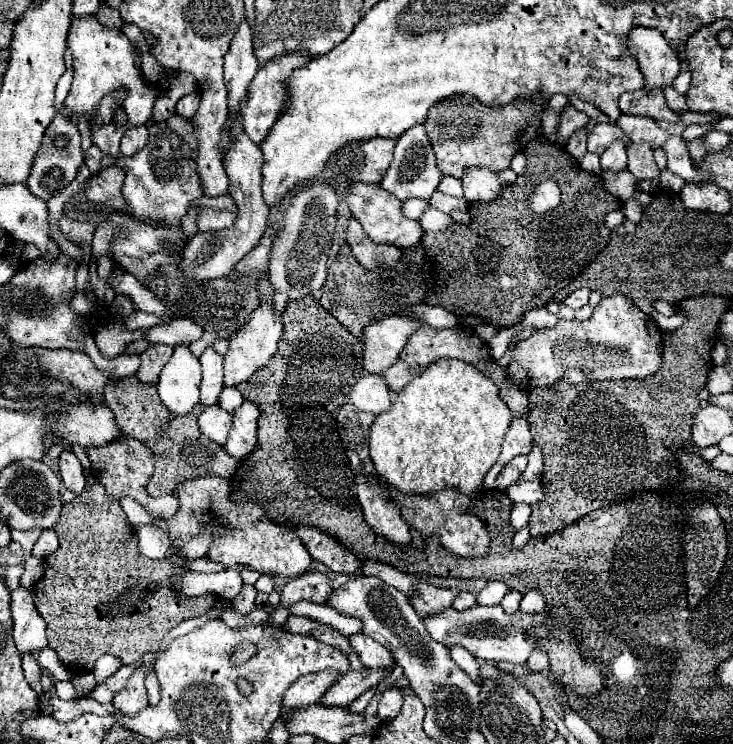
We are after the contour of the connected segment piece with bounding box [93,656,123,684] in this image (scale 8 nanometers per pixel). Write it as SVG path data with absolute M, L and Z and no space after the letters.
M103 656L103 658L95 664L95 670L93 670L93 674L95 674L95 682L101 684L107 676L115 674L115 672L119 670L119 666L123 666L121 660L117 660L117 658L113 658L113 656Z

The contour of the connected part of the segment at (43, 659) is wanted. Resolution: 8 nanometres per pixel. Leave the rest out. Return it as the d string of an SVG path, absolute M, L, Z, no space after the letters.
M47 646L41 650L41 656L39 656L39 666L51 674L55 680L69 680L71 678L71 672L67 670L67 666L63 666L63 662L59 660L59 656Z

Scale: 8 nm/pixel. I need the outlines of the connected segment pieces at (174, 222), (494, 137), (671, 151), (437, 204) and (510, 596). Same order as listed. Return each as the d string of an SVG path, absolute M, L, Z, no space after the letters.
M173 114L163 124L149 128L151 140L147 148L139 150L135 156L117 158L115 166L125 172L123 198L127 202L125 214L139 222L157 222L163 228L181 226L181 218L189 212L191 202L203 196L201 180L197 172L197 136L195 122Z
M541 92L531 94L531 98L513 100L503 108L487 108L479 104L475 96L451 96L451 100L441 100L427 114L427 136L431 140L433 152L437 156L437 166L443 174L463 178L467 168L489 168L493 172L509 168L515 154L519 154L531 140L543 138L541 110L547 106L549 98Z
M671 136L665 142L663 148L667 152L668 170L673 170L674 174L679 174L687 183L698 183L706 180L709 178L709 174L696 171L685 142L680 136Z
M437 190L437 192L431 196L429 204L431 204L433 208L437 208L437 210L441 210L446 214L451 214L453 210L467 210L467 208L469 208L469 204L467 204L465 198L447 196L447 194L443 194L441 190Z
M509 590L501 602L503 610L507 614L515 614L519 610L519 602L521 602L521 592L515 592L515 590Z

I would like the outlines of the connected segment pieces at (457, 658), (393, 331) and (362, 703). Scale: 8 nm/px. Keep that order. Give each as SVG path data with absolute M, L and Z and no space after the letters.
M447 646L449 648L449 656L455 664L459 664L473 682L477 682L479 678L479 662L463 648L463 646Z
M389 316L379 322L371 322L363 330L361 358L363 368L369 374L381 374L399 356L399 350L407 344L407 336L415 332L421 322L407 316Z
M376 687L370 688L359 696L357 700L353 700L353 702L349 704L349 712L351 712L351 714L355 714L355 712L363 712L363 710L367 708L369 702L371 702L373 696L375 696L376 689Z

